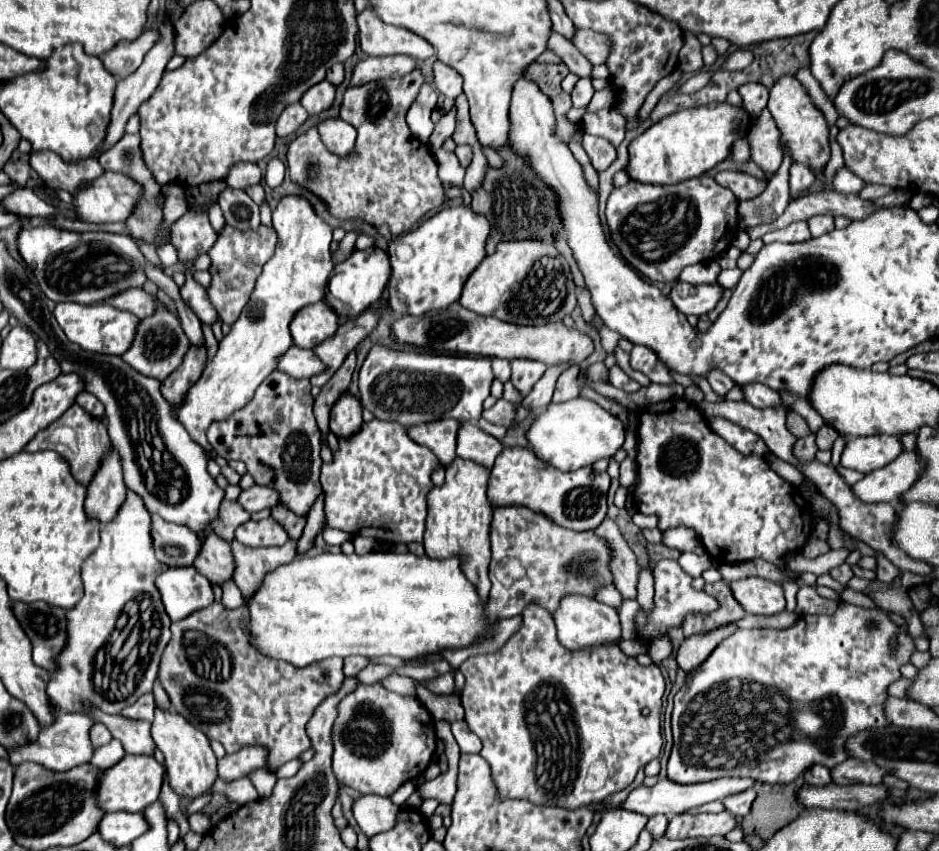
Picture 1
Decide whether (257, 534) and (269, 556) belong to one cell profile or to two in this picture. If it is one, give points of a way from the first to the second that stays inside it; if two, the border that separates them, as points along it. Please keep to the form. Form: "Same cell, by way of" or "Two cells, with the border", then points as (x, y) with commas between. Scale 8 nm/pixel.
Two cells, with the border (235, 538), (240, 543), (243, 543), (248, 547), (255, 548), (275, 546), (281, 547), (282, 545), (285, 545), (289, 540)

